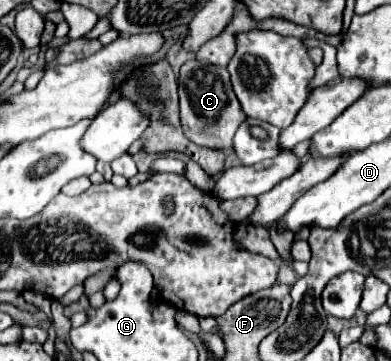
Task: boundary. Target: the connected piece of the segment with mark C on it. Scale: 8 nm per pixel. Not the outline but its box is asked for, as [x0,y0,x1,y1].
[179,60,247,150]

